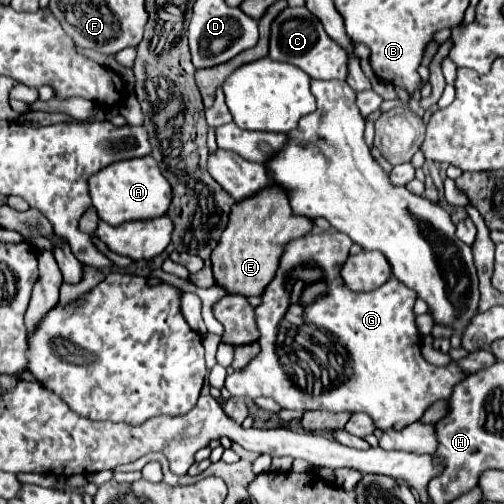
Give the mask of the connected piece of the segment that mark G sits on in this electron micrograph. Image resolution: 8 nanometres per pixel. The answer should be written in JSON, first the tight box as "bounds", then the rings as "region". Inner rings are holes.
{"bounds":[226,233,468,429],"region":[[[320,233],[294,239],[278,265],[274,279],[268,283],[262,305],[256,309],[260,327],[260,353],[244,371],[226,377],[226,389],[232,397],[272,397],[284,409],[326,409],[326,411],[364,411],[374,419],[378,429],[402,429],[420,419],[420,415],[438,399],[452,395],[456,383],[468,373],[456,363],[448,367],[430,365],[420,353],[420,333],[416,327],[414,303],[416,291],[404,287],[396,277],[390,277],[376,291],[356,293],[346,287],[340,277],[338,262],[345,262],[352,239],[344,233]],[[300,281],[306,285],[300,289]]]}

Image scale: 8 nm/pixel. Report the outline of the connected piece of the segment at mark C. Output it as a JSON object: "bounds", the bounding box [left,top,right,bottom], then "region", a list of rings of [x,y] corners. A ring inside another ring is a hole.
{"bounds":[270,9,348,81],"region":[[[284,9],[274,19],[270,37],[270,57],[300,67],[312,79],[346,81],[348,77],[348,53],[342,47],[336,47],[336,41],[326,35],[322,23],[308,9]]]}

